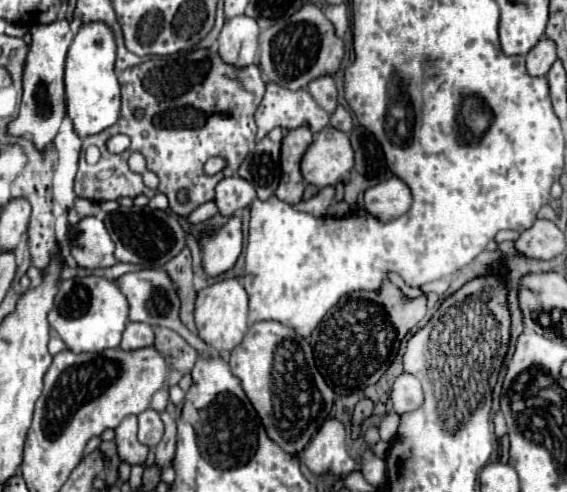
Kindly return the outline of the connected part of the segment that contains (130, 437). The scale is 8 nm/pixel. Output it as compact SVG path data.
M127 416L119 428L115 428L115 442L119 458L127 464L145 464L149 448L137 440L137 416Z

